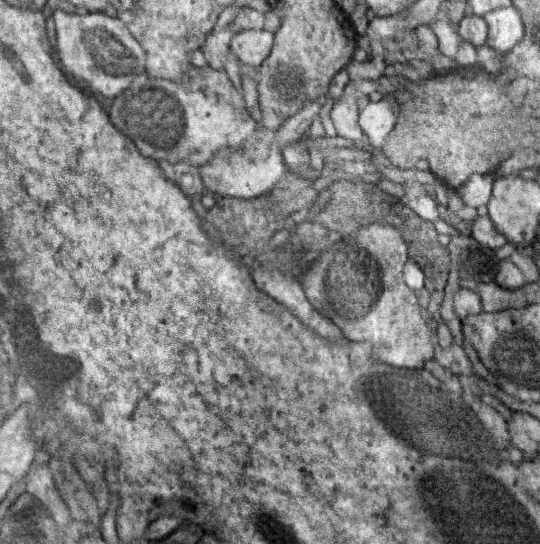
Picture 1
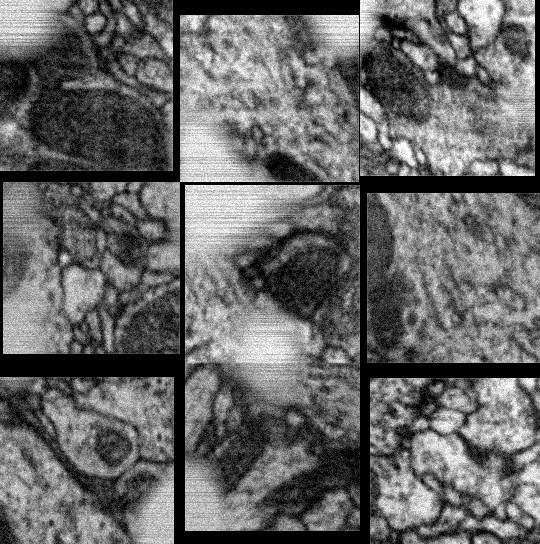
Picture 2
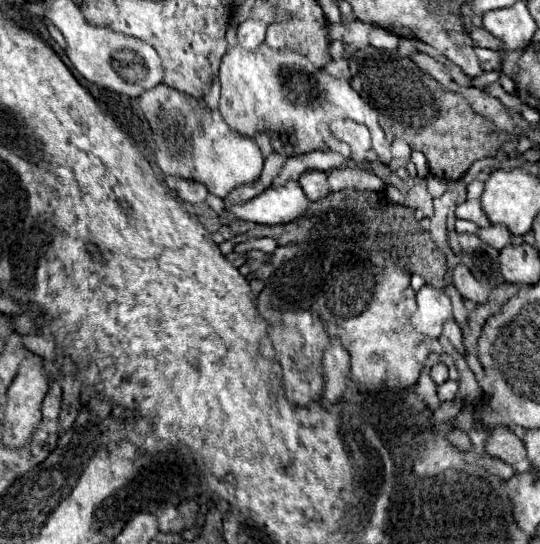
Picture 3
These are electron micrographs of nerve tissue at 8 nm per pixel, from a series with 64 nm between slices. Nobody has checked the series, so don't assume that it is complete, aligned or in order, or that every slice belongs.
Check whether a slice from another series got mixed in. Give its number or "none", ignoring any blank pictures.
none

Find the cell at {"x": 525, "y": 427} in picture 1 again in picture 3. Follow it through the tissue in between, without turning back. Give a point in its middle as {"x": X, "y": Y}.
{"x": 539, "y": 449}

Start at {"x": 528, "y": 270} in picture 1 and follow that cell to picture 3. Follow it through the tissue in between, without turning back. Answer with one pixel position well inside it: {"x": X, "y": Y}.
{"x": 498, "y": 236}

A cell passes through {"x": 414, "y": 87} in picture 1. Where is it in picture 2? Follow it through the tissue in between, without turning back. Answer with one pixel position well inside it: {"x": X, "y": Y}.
{"x": 447, "y": 126}

